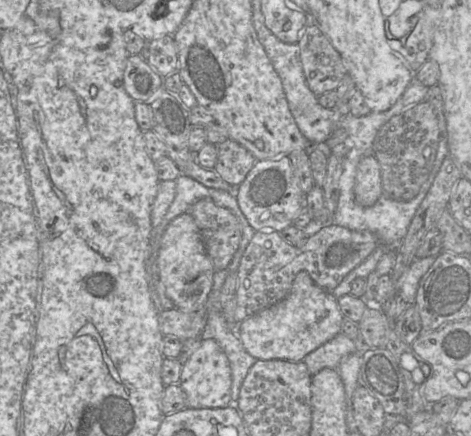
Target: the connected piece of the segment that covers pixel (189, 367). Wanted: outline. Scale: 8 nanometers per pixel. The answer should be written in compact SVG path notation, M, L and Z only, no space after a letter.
M200 338L190 355L183 357L178 384L185 393L188 408L225 408L233 404L231 399L232 374L229 361L214 339Z

